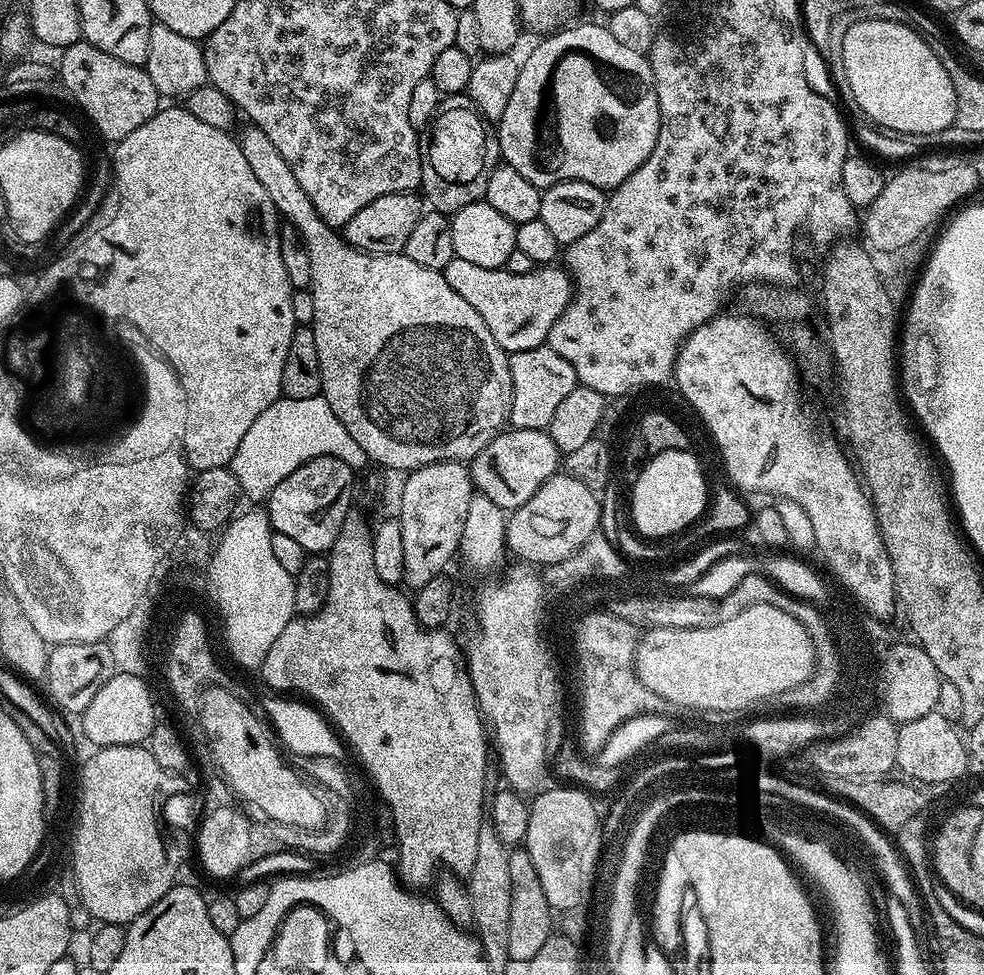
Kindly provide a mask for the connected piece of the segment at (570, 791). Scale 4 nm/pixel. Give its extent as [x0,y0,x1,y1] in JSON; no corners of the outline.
[523,787,602,910]

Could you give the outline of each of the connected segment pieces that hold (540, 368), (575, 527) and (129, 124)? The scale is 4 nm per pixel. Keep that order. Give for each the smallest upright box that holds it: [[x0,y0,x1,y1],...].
[[508,346,578,430],[507,474,601,566],[58,42,162,142]]

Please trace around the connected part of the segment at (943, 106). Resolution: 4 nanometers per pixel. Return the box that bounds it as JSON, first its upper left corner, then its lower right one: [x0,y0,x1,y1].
[842,19,956,134]

